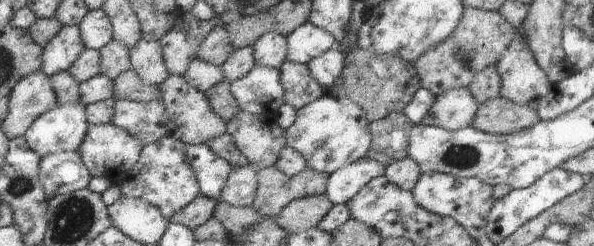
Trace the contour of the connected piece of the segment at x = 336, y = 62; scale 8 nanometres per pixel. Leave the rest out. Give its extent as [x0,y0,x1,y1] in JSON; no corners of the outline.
[307,47,345,89]

